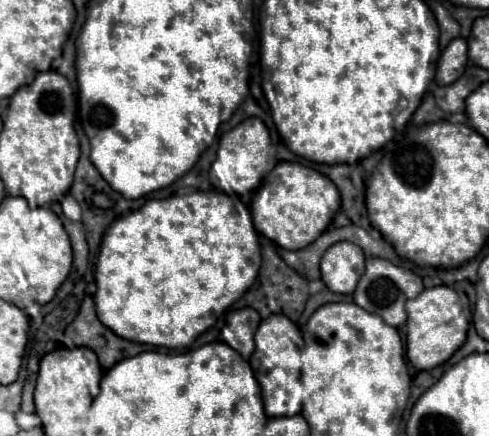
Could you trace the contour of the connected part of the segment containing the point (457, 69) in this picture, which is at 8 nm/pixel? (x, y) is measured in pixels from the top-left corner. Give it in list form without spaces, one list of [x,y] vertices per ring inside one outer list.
[[[458,37],[440,55],[436,69],[436,83],[438,85],[450,85],[450,83],[454,83],[464,73],[466,59],[468,59],[466,39]]]

